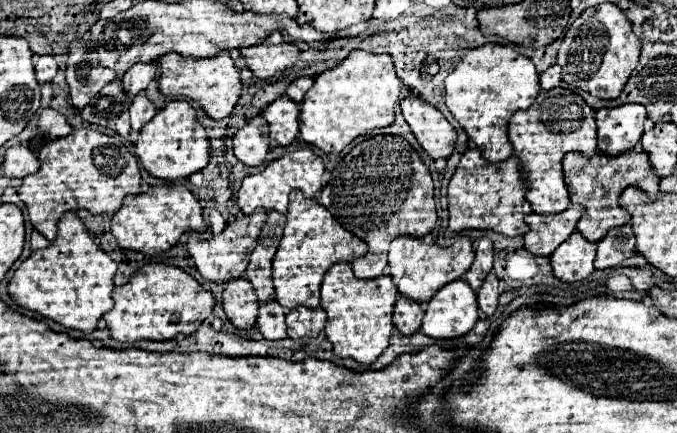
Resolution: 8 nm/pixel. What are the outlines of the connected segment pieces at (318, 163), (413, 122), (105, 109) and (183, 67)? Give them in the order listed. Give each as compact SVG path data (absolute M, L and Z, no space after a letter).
M298 149L294 153L284 155L282 159L276 159L268 163L268 167L262 173L248 175L242 181L242 187L238 191L238 207L244 215L252 215L258 207L266 211L288 211L288 193L292 189L300 189L304 197L316 197L316 193L322 189L322 175L324 175L324 163L318 155L314 155L310 149Z
M406 97L400 107L420 147L432 159L448 159L454 153L456 129L444 119L438 109L420 97Z
M116 79L112 81L112 85L106 85L100 95L96 97L96 101L84 109L80 109L78 113L82 115L84 121L92 123L92 125L102 125L112 129L114 133L122 135L124 139L128 139L130 135L130 121L128 121L128 103L130 99L126 97L124 89L122 89L122 81Z
M170 51L158 59L160 63L160 93L166 97L186 97L196 101L212 119L222 119L232 113L238 97L240 97L240 77L238 69L230 53L220 53L220 57L212 59L192 59L180 57L178 53Z

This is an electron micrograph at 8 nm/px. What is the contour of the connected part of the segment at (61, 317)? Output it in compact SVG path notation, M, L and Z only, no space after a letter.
M64 213L52 245L34 251L22 261L8 285L8 293L22 309L36 311L68 329L92 333L98 327L100 317L112 309L112 279L116 269L118 265L96 245L76 213Z

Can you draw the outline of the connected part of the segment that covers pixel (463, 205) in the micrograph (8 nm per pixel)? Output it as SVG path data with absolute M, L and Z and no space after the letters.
M468 149L462 155L458 169L448 185L448 229L452 233L462 233L466 229L492 229L506 237L524 235L528 231L524 215L532 213L532 207L528 205L524 195L526 189L522 185L518 161L514 157L492 165L482 159L480 149Z

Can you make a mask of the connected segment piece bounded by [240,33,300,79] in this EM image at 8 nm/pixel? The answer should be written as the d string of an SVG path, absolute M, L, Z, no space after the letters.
M272 33L272 37L264 41L264 45L240 49L240 55L258 79L270 79L300 61L300 49L290 43L284 43L280 33Z

